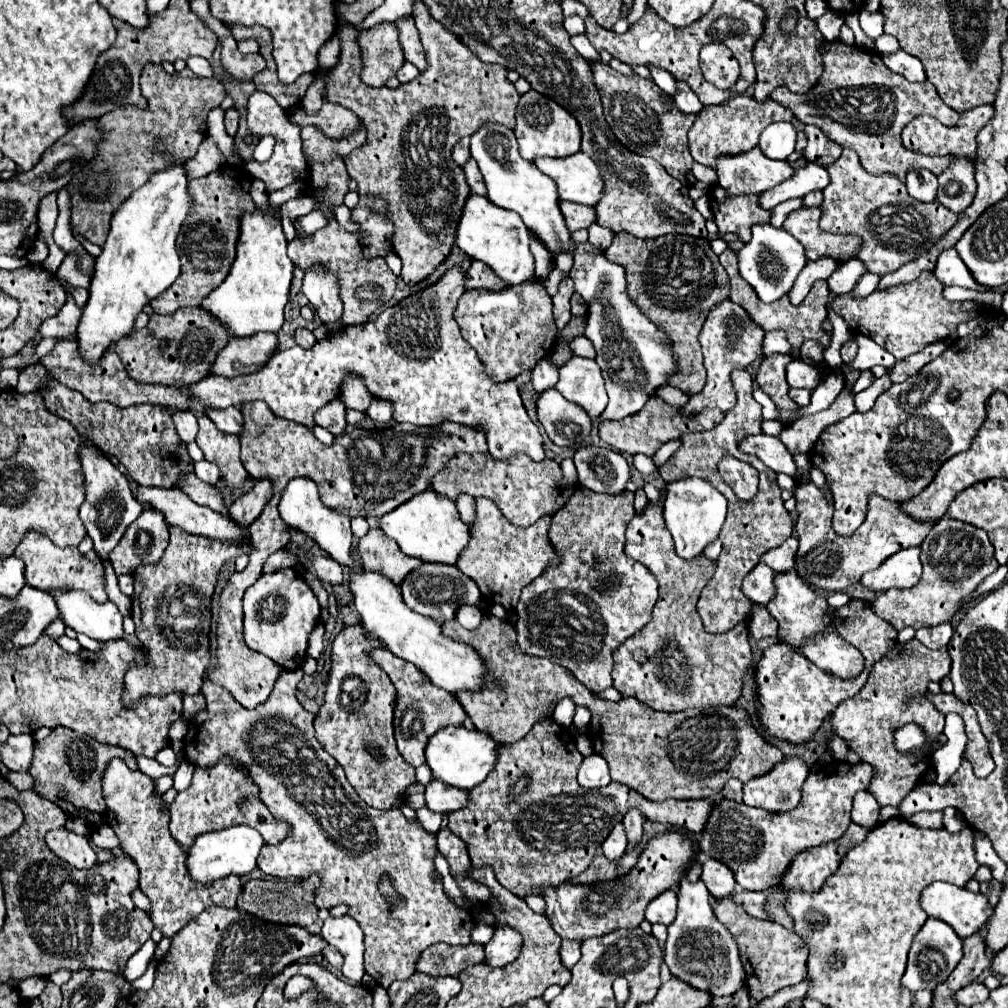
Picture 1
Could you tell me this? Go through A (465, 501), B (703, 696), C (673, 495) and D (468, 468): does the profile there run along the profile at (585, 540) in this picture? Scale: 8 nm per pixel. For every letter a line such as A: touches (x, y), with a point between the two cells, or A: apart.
A: apart
B: touches (653, 604)
C: apart
D: touches (566, 501)

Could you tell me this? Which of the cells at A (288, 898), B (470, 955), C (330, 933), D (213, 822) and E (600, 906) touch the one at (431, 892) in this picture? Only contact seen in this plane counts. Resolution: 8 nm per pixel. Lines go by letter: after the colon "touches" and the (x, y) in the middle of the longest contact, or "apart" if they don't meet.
A: touches (305, 878)
B: touches (437, 942)
C: touches (363, 938)
D: touches (258, 794)
E: apart

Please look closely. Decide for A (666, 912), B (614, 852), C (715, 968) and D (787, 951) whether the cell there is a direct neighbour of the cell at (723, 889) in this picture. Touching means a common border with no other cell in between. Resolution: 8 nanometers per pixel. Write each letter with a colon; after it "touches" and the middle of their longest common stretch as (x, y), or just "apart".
A: apart
B: apart
C: touches (707, 888)
D: touches (724, 897)

